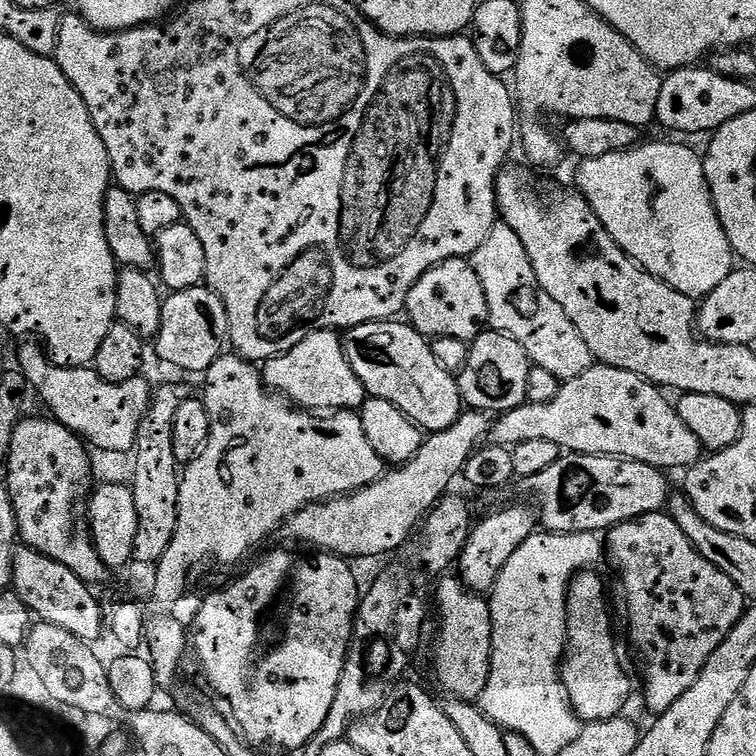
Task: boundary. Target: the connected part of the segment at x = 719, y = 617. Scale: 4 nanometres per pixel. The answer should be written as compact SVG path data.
M663 511L651 512L648 516L640 516L637 520L628 520L624 524L615 524L613 528L608 529L606 539L608 539L608 556L612 559L613 566L620 571L620 577L616 580L614 608L620 611L620 616L624 619L625 626L628 627L628 640L636 647L636 652L640 655L640 664L644 667L644 704L652 711L652 714L659 714L670 710L670 706L674 706L674 702L678 702L678 698L682 698L682 694L686 694L686 690L690 690L690 686L698 682L698 674L702 674L702 666L706 666L710 654L714 654L714 650L722 646L726 634L730 634L732 627L742 618L746 607L746 597L729 576L722 574L722 570L718 570L710 562L706 562L702 554L698 554L690 538L686 538L686 534L672 521L671 516Z

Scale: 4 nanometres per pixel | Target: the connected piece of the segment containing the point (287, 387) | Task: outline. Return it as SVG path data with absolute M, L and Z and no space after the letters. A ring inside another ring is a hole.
M336 330L311 332L298 346L286 350L280 356L263 365L264 383L273 393L279 394L295 407L311 410L316 414L331 414L345 410L359 410L366 393L358 374L346 358L344 341Z

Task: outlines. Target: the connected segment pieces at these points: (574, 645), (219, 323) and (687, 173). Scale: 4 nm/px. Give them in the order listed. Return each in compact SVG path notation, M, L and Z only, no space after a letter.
M577 571L566 589L569 643L568 655L561 665L561 680L577 716L585 723L592 723L621 715L632 686L620 664L612 636L607 610L610 604L604 601L604 584L594 573L584 571Z
M207 286L199 288L187 288L177 292L168 292L164 296L164 305L162 306L162 326L158 330L154 341L156 347L156 356L164 364L169 364L172 368L181 368L184 372L207 373L208 368L216 359L225 355L228 338L228 315L226 306L218 294L214 294L212 289Z
M641 142L636 147L631 148L628 152L619 152L618 154L610 154L606 158L594 158L593 160L585 160L579 165L581 168L576 172L576 184L581 196L588 200L588 204L594 210L594 214L598 214L598 218L602 222L602 226L610 234L610 238L614 238L614 242L618 242L618 246L624 253L639 264L654 278L658 278L662 282L666 282L666 286L670 286L674 290L678 290L682 294L693 298L703 298L712 293L718 286L722 286L722 282L726 282L726 278L734 271L734 253L730 242L726 238L726 230L722 226L722 222L716 213L716 207L712 201L710 194L710 186L706 182L706 174L704 173L704 157L698 151L687 148L684 144L647 144Z

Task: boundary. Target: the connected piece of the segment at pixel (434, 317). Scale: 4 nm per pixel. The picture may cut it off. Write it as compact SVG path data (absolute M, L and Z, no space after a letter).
M464 258L447 260L435 264L429 272L422 274L408 295L406 320L427 338L454 338L465 342L475 340L489 327L489 322L486 293L482 290L482 282L478 282L478 274L474 274L471 263Z

